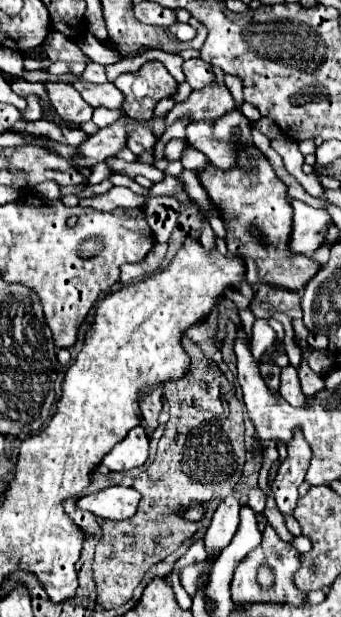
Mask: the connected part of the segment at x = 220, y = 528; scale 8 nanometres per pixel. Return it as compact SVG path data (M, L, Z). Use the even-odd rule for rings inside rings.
M233 491L229 497L225 497L221 501L217 511L213 513L211 525L209 525L207 533L205 533L205 545L207 545L209 555L223 549L225 545L229 545L233 533L237 531L239 507L241 507L239 499L241 499L241 493Z

